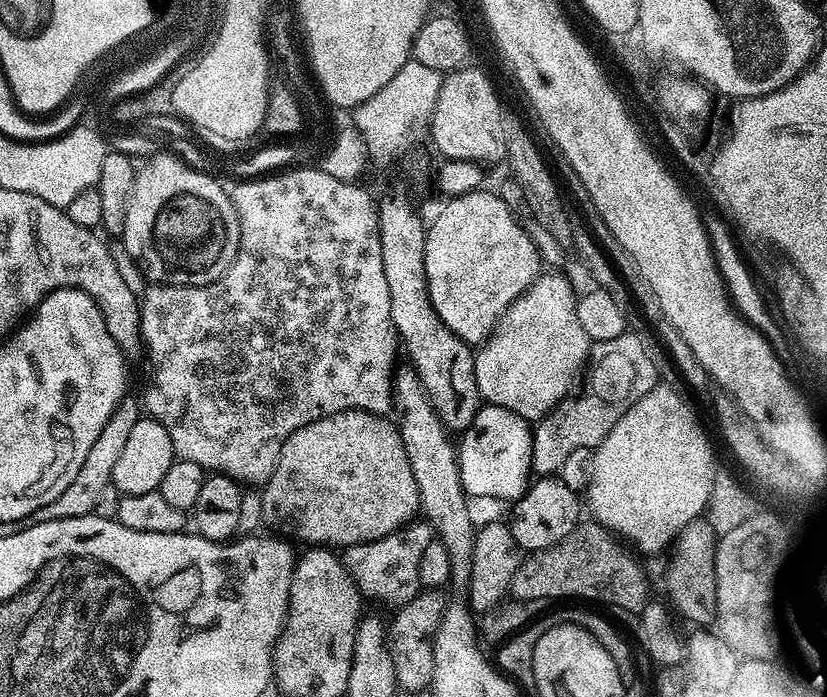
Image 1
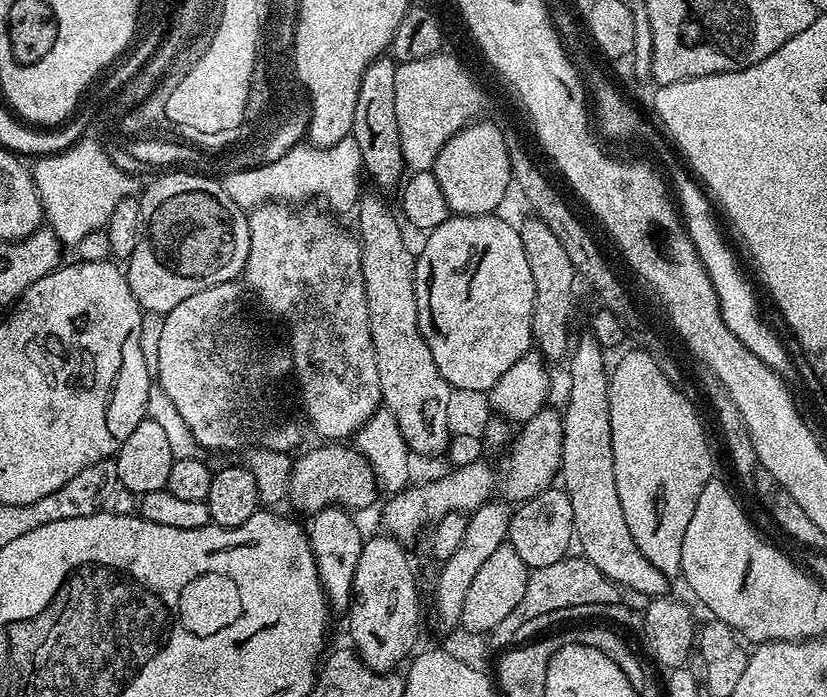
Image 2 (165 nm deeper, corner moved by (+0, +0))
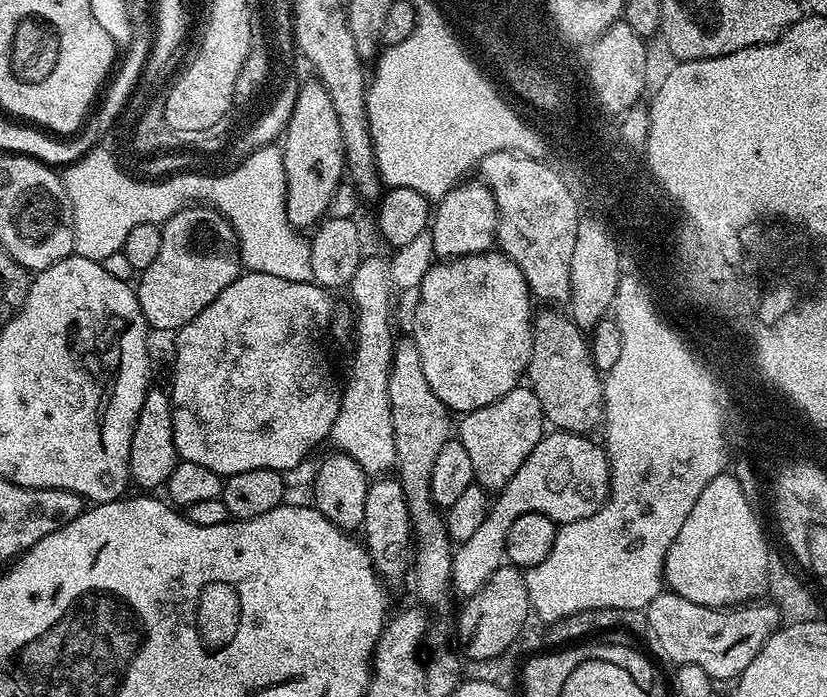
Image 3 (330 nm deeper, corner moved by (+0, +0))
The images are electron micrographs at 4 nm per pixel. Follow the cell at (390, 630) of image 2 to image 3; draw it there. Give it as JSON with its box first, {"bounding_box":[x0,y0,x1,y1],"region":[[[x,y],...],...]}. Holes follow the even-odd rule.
{"bounding_box":[362,475,413,585],"region":[[[381,475],[369,483],[366,490],[366,514],[362,525],[362,543],[376,567],[376,575],[385,585],[396,584],[410,572],[410,545],[413,543],[410,512],[406,510],[406,494],[402,494],[399,479]]]}

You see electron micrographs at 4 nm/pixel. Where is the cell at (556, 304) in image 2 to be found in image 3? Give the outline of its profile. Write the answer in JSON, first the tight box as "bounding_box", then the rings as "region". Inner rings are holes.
{"bounding_box":[526,310,604,434],"region":[[[560,310],[537,311],[532,322],[532,349],[526,369],[527,387],[534,390],[538,402],[542,402],[542,414],[553,429],[561,432],[592,434],[601,427],[604,419],[604,382],[602,374],[594,366],[588,349],[585,333],[567,315]]]}

